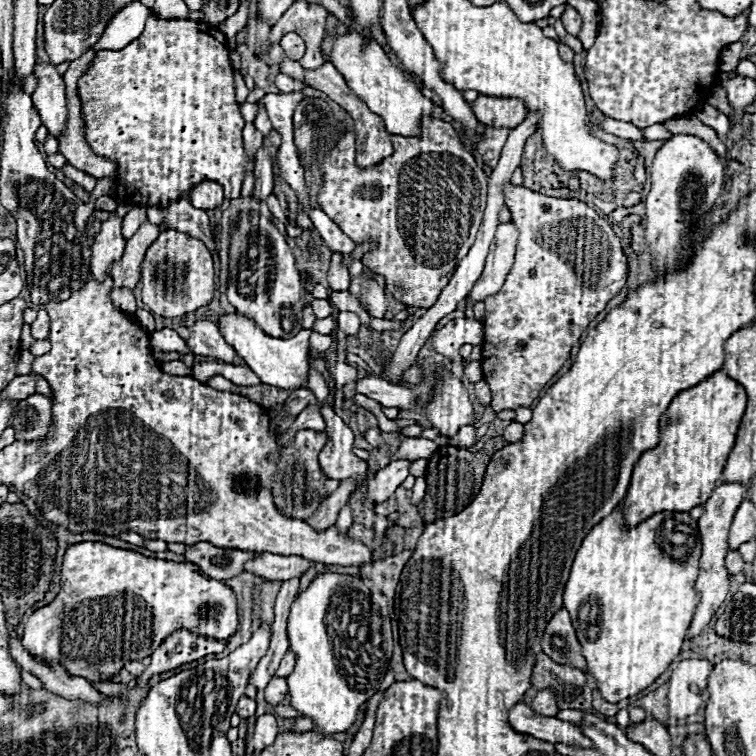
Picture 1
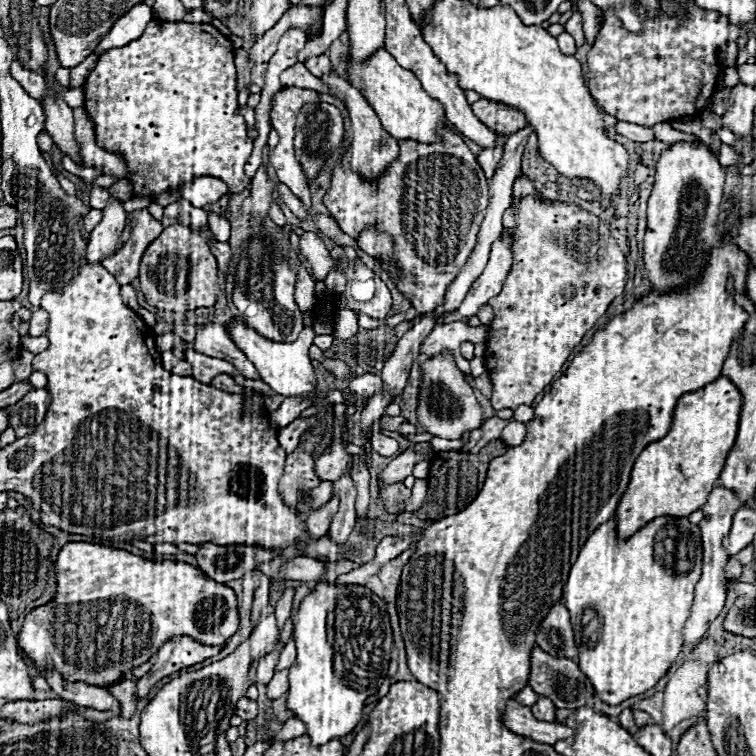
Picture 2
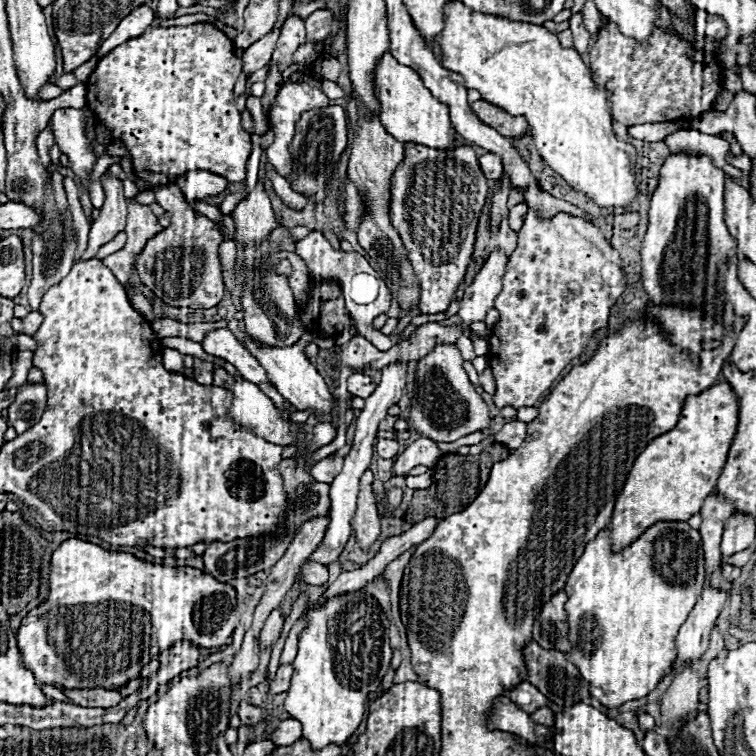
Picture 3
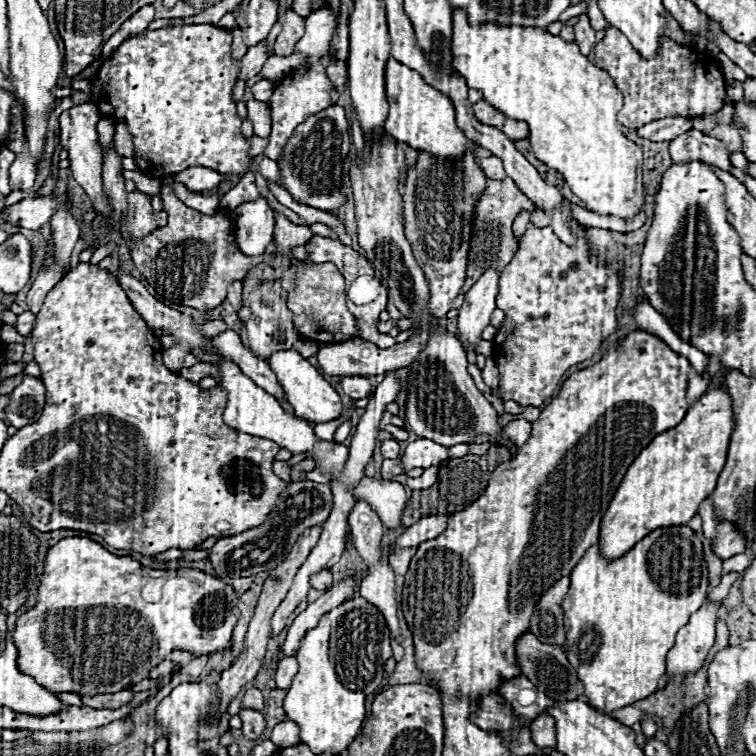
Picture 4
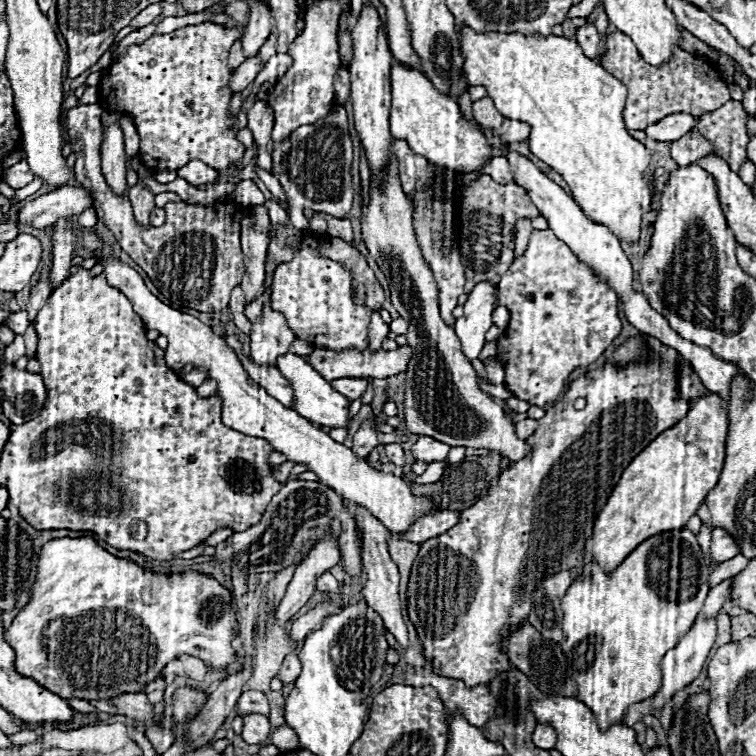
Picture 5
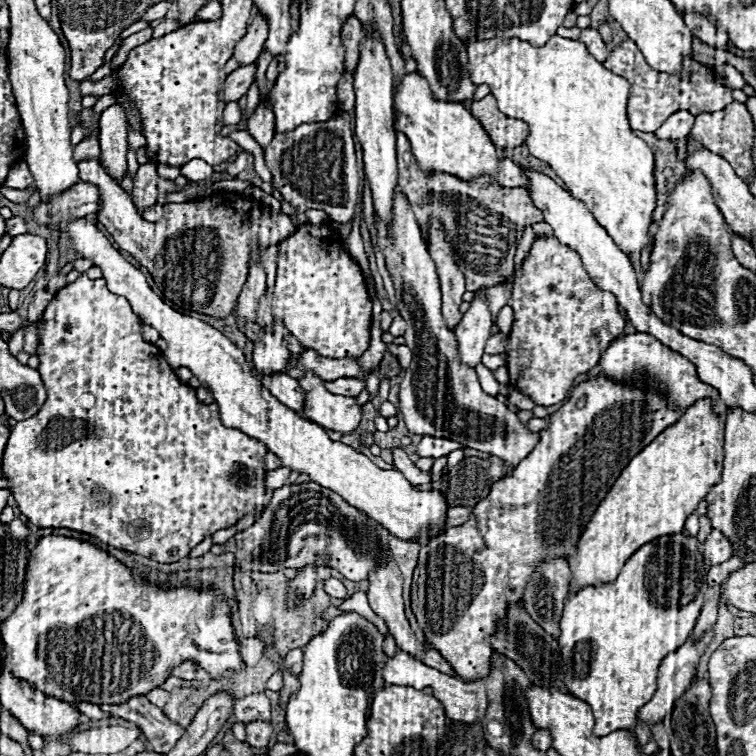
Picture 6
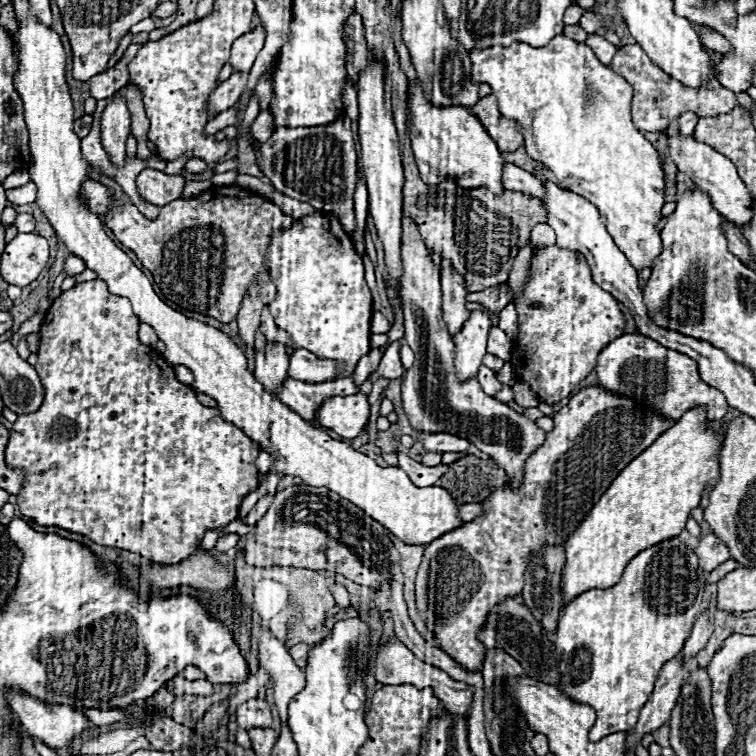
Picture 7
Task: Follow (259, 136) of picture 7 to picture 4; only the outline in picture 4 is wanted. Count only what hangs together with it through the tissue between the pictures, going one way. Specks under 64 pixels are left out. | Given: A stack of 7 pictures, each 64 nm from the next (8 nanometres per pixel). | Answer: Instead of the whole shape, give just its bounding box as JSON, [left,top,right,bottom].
[248,100,270,138]

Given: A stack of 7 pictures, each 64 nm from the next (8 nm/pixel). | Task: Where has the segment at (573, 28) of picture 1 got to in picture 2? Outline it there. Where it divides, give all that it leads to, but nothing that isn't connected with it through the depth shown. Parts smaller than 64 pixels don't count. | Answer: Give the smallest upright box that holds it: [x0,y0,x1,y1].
[564,12,584,48]

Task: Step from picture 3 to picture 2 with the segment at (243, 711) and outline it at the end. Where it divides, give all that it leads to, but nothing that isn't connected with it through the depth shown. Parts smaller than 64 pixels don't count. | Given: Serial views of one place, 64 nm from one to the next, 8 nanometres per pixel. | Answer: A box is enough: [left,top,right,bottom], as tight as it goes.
[236,698,258,720]

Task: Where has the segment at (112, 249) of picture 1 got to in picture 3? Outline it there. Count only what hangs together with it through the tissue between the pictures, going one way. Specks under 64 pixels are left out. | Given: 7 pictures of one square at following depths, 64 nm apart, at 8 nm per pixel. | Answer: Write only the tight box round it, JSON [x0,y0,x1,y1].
[80,174,126,260]

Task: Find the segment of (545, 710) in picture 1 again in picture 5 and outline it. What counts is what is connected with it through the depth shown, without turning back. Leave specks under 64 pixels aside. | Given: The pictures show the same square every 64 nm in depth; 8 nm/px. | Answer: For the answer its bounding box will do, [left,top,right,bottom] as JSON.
[532,724,556,750]

